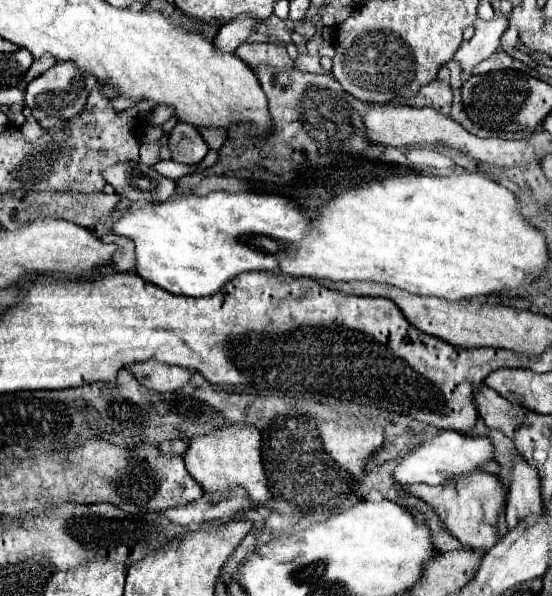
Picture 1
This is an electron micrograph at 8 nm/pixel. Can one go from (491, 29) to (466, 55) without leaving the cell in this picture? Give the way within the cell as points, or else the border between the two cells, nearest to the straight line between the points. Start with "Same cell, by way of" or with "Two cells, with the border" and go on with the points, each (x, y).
Same cell, by way of (480, 42)

